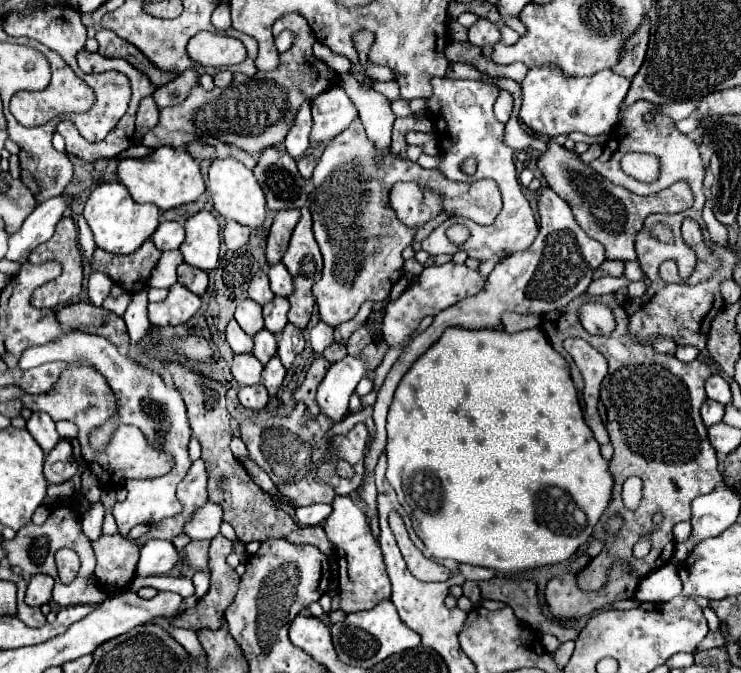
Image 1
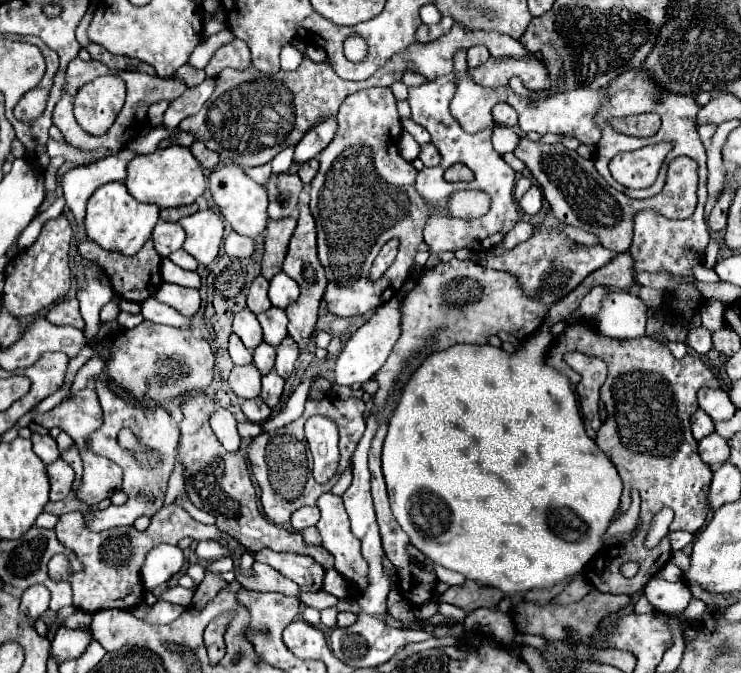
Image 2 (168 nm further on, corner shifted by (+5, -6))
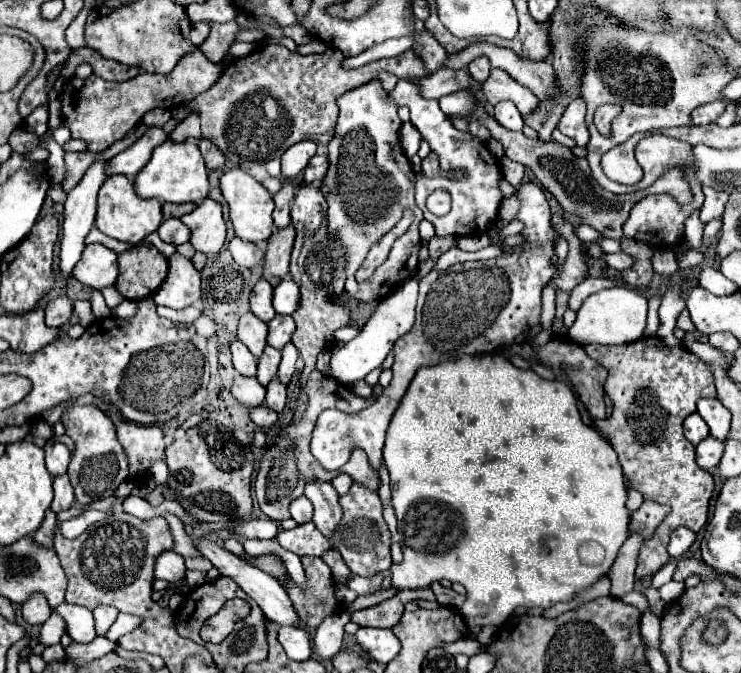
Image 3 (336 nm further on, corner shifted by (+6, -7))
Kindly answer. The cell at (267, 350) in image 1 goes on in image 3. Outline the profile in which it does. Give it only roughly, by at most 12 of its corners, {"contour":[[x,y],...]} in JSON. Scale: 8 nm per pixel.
{"contour":[[265,347],[257,361],[257,381],[267,385],[281,361],[281,351]]}

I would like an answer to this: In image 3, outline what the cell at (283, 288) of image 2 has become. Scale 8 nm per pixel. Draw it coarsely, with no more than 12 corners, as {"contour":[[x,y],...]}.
{"contour":[[287,275],[273,291],[273,309],[291,315],[299,307],[299,287]]}

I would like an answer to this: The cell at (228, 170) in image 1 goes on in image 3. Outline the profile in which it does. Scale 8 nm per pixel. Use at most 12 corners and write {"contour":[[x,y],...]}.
{"contour":[[241,167],[221,175],[235,235],[273,233],[273,199]]}

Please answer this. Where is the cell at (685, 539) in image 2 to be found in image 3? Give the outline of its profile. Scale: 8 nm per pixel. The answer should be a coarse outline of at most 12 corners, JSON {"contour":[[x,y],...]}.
{"contour":[[687,527],[675,529],[669,541],[671,557],[683,555],[695,541]]}

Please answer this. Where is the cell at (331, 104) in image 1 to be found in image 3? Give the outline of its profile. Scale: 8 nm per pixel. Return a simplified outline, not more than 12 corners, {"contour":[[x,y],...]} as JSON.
{"contour":[[301,141],[281,155],[281,173],[295,179],[317,153],[317,143]]}

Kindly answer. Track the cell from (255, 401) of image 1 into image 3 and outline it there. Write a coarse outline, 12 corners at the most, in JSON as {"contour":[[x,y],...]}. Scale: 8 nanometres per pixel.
{"contour":[[265,405],[251,409],[251,421],[257,427],[271,427],[277,413]]}

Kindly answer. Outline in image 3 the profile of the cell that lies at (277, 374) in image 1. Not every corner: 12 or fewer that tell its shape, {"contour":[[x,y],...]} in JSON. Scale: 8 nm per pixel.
{"contour":[[277,377],[267,385],[265,405],[281,413],[285,385]]}

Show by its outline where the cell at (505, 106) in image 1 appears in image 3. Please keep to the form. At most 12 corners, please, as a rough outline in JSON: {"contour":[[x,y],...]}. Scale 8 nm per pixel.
{"contour":[[509,101],[495,105],[495,119],[511,131],[523,131],[523,119]]}

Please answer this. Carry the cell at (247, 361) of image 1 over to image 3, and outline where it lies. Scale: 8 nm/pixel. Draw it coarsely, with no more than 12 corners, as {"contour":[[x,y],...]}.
{"contour":[[235,375],[231,395],[247,407],[263,405],[265,387]]}

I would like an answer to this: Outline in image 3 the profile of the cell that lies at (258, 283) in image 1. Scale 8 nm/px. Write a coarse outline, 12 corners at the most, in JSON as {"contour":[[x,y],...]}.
{"contour":[[259,279],[251,291],[251,311],[263,321],[273,319],[273,287]]}

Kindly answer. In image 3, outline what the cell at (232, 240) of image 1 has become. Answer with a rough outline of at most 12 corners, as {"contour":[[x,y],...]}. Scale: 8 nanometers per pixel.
{"contour":[[233,237],[229,241],[235,263],[249,269],[261,261],[255,243]]}

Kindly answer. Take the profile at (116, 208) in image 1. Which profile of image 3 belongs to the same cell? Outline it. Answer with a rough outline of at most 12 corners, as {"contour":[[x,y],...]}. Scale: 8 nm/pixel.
{"contour":[[111,175],[99,189],[95,227],[137,245],[161,225],[161,203],[139,199]]}

